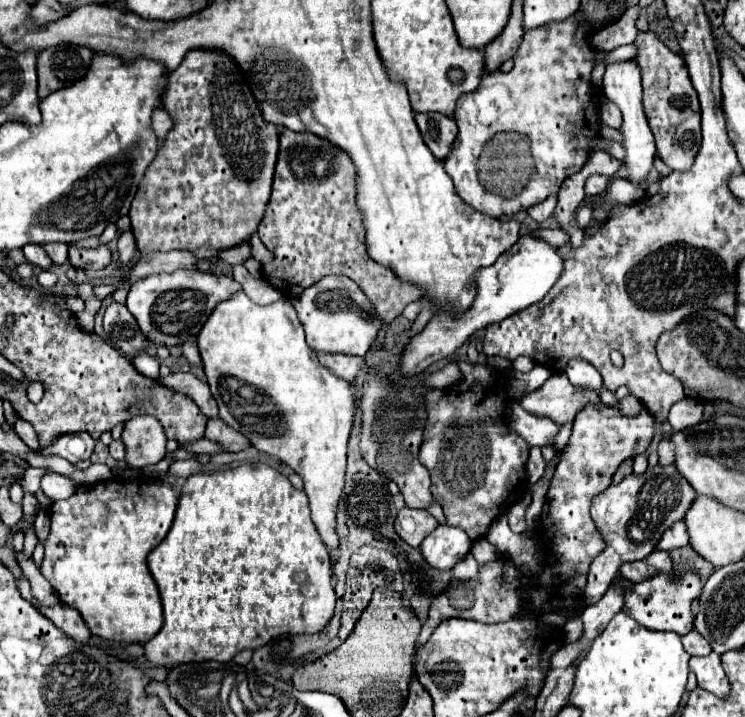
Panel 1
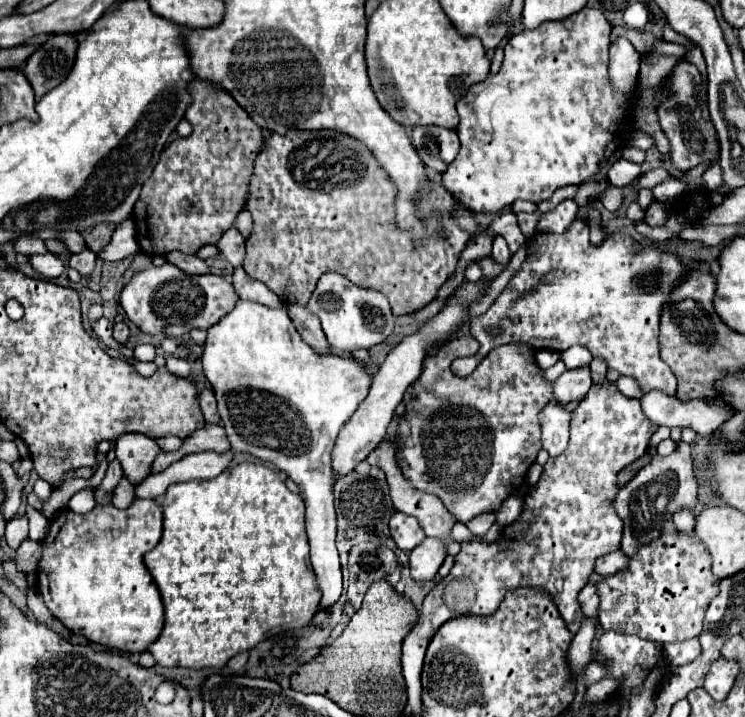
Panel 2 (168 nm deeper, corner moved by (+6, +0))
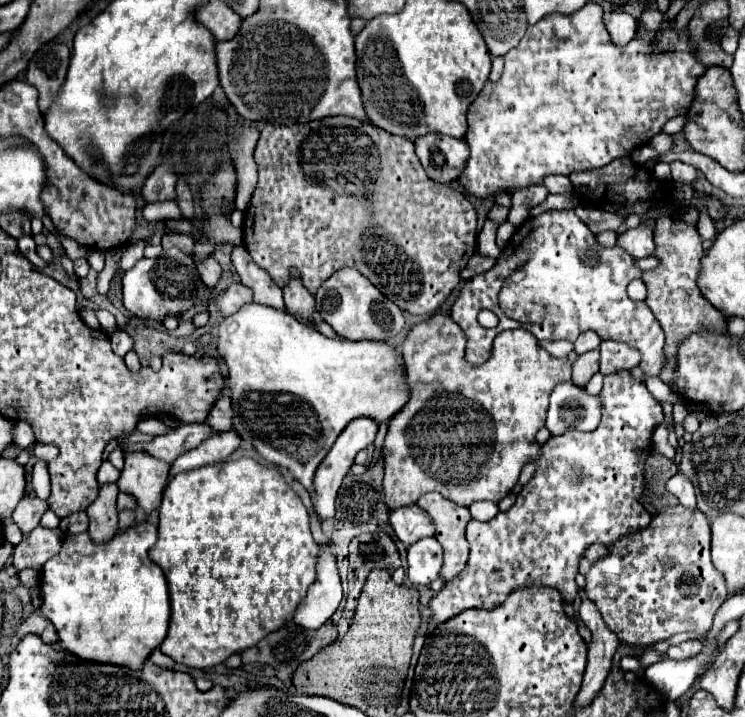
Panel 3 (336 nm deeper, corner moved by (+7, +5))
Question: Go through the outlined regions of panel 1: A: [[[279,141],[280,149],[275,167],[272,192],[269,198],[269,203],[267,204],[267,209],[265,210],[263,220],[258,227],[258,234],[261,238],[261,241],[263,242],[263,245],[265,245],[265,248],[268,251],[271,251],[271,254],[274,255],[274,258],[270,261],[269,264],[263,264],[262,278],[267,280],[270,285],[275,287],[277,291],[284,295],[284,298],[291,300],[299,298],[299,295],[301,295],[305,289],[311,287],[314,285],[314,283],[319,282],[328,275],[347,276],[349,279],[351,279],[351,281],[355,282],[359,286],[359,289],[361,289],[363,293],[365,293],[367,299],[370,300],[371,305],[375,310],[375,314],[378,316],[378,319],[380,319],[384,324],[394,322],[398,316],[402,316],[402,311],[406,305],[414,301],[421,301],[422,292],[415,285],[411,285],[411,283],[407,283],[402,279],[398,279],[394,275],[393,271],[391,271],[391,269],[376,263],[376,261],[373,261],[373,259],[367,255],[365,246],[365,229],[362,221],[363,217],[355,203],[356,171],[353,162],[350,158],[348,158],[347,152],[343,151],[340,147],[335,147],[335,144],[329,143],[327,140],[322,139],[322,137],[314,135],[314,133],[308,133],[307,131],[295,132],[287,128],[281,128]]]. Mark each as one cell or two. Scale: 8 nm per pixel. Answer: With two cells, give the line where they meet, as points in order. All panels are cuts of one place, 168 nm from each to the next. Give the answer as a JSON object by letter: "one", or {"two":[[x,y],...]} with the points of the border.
{"A":"one"}

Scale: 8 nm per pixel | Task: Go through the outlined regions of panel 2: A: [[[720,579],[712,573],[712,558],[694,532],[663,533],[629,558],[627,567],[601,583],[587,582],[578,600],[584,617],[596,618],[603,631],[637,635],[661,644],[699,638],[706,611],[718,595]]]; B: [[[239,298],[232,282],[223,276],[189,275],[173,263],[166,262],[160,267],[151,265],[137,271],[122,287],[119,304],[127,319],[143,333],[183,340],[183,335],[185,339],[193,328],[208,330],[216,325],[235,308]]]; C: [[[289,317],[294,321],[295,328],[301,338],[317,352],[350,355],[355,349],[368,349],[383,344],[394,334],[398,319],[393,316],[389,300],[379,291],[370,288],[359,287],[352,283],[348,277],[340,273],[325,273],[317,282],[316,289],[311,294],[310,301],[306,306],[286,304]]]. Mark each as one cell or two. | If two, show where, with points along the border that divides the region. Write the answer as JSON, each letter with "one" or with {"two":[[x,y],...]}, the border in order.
{"A":{"two":[[596,584],[596,594],[599,599],[597,618]]},"B":"one","C":{"two":[[306,306],[320,322],[331,350]]}}

